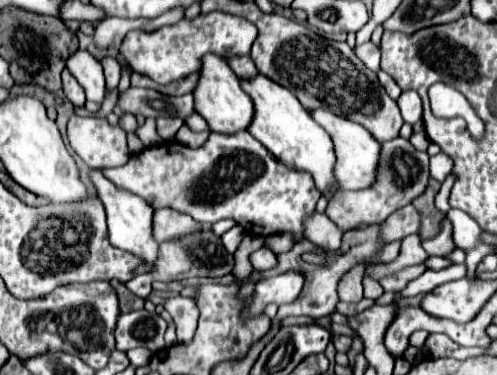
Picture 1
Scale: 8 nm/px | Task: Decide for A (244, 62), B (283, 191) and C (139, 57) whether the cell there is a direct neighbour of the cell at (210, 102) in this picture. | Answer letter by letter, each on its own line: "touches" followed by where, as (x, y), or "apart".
A: touches (230, 68)
B: touches (227, 133)
C: touches (208, 52)

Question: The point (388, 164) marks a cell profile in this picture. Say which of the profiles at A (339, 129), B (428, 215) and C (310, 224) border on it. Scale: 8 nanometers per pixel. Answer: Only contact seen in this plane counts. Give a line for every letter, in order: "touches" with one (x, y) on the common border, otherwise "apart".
A: touches (373, 177)
B: touches (422, 192)
C: touches (333, 222)

